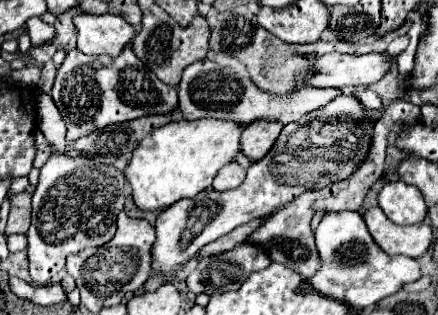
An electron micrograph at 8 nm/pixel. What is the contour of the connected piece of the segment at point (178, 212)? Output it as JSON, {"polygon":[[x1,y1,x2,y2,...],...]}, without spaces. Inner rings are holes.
{"polygon":[[338,94,336,100,328,102,326,106,304,114,300,120,288,122,282,128,280,136,276,138,272,150,262,160,252,162,244,182,238,188,224,190,224,192,204,190,204,192,200,192,200,196,194,196,192,200,178,200,176,204,172,204,172,208,166,208,164,212,158,214,158,220,156,220,156,236,158,238,156,238,156,248,152,248,152,256,156,256,156,260,152,262,152,270,162,272,168,280,172,280,184,268,184,262,188,258,192,258,204,244,214,242,216,238,232,232,236,226,242,226,250,220,270,216,274,210,290,204,306,190,320,190,324,186,330,186,330,184,350,178,354,174,354,170,364,162,366,154,370,152,372,134,374,134,372,114,352,94]]}

